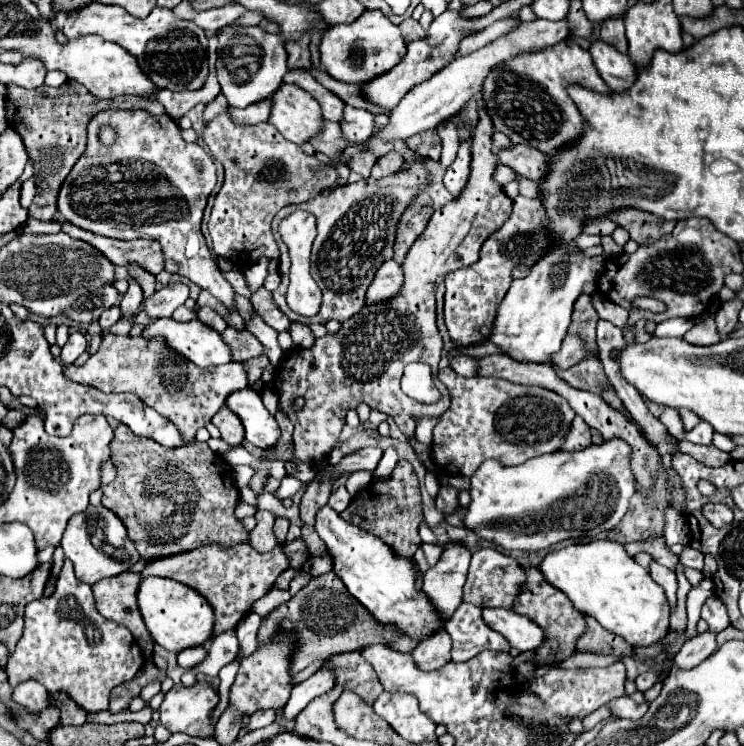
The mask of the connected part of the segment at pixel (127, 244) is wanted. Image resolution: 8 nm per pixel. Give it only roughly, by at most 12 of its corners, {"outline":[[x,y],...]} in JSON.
{"outline":[[62,231],[100,249],[114,265],[136,263],[156,275],[162,247],[152,239],[118,241],[82,231]]}

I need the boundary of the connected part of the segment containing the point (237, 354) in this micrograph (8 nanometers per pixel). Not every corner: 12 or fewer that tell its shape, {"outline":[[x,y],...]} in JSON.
{"outline":[[226,327],[222,339],[232,357],[246,361],[264,353],[248,329]]}

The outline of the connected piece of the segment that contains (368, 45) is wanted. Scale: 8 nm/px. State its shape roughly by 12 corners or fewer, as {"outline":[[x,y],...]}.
{"outline":[[366,9],[320,37],[326,73],[366,83],[406,51],[400,29]]}

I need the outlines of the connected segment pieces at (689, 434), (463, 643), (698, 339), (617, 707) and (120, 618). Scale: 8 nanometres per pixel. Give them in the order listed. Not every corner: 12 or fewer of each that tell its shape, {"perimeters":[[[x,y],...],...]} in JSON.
{"perimeters":[[[700,421],[684,437],[690,443],[712,445],[712,427]],[[462,603],[444,623],[452,661],[484,649],[508,651],[508,641],[486,627],[482,609]],[[714,313],[694,325],[684,341],[714,345],[720,341]],[[628,695],[606,703],[618,717],[638,721],[648,703],[636,705]],[[140,575],[94,583],[98,613],[128,627],[152,657],[154,641],[136,605]]]}

